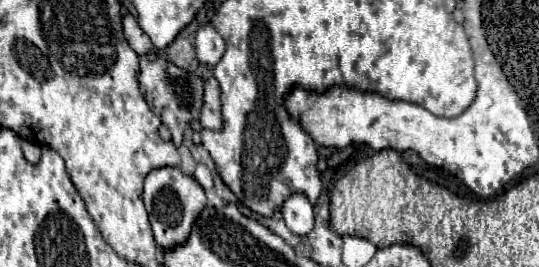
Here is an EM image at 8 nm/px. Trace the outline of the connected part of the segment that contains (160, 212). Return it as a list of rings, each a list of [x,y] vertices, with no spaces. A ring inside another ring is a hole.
[[[156,168],[152,170],[144,180],[144,204],[150,216],[152,232],[156,238],[158,248],[172,248],[176,244],[182,244],[190,232],[190,226],[194,224],[196,216],[206,208],[208,200],[202,190],[202,186],[188,174],[184,174],[180,168]]]

